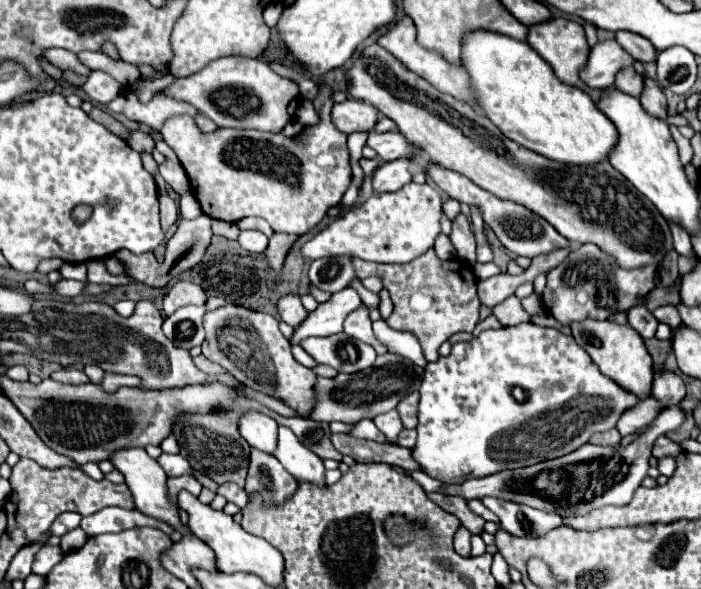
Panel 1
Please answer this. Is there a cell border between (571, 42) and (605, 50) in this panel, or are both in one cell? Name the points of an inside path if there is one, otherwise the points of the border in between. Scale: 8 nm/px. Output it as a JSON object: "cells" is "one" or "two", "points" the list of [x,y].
{"cells":"two","points":[[591,48],[590,54],[588,55],[588,60],[580,69],[580,79],[590,89],[602,90]]}

